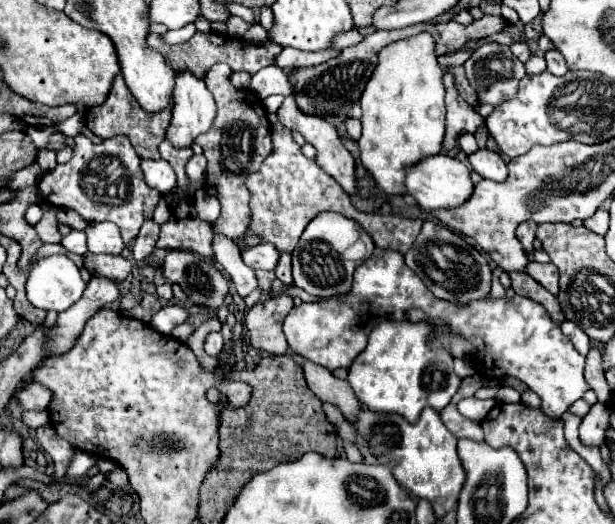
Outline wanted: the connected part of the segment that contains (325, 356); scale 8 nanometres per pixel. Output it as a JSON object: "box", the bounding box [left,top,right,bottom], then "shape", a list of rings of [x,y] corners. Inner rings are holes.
{"box":[284,248,590,418],"shape":[[[376,248],[374,254],[356,268],[350,292],[294,306],[284,320],[284,334],[296,354],[322,364],[328,370],[348,368],[366,348],[370,328],[364,324],[376,324],[378,320],[404,322],[408,320],[410,310],[422,310],[426,314],[426,322],[432,326],[434,336],[428,344],[434,350],[444,348],[450,352],[450,340],[454,336],[468,340],[476,348],[474,362],[480,366],[482,376],[498,380],[514,376],[522,380],[540,396],[542,412],[550,418],[560,418],[568,406],[582,398],[590,388],[582,374],[584,356],[574,350],[572,342],[550,320],[542,304],[518,294],[512,298],[486,296],[462,306],[446,302],[436,298],[424,286],[418,274],[406,266],[404,256],[396,250]],[[378,314],[382,314],[382,318]],[[434,320],[446,322],[448,328],[444,324],[434,324]]]}

